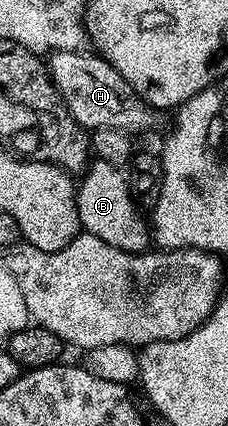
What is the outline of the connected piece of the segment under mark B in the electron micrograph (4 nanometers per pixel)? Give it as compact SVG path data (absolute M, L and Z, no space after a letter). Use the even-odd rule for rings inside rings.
M95 158L78 183L75 208L79 213L80 227L86 233L105 240L105 244L113 244L113 248L121 248L127 254L138 254L148 249L148 219L137 205L135 197L131 195L128 175L120 167Z

